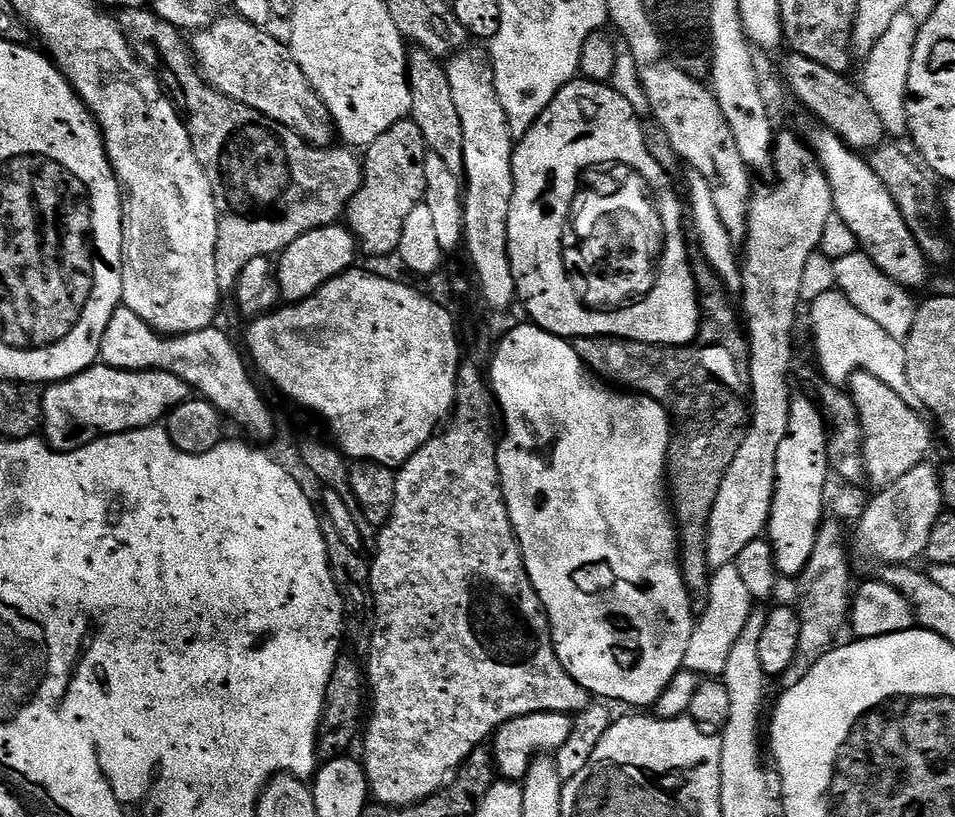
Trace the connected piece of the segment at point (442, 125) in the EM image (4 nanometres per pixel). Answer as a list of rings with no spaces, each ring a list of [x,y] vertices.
[[[413,51],[408,57],[408,85],[412,91],[412,115],[410,118],[416,123],[418,130],[422,130],[422,138],[429,153],[442,158],[442,162],[446,162],[446,166],[450,166],[450,170],[454,170],[458,174],[463,173],[464,143],[462,142],[462,124],[458,118],[458,106],[454,104],[454,90],[450,90],[447,67],[437,57],[431,56],[428,52]]]

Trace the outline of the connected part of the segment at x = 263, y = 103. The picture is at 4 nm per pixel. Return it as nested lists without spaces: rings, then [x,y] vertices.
[[[235,14],[223,16],[213,20],[207,28],[199,29],[190,40],[208,83],[222,94],[258,110],[266,118],[292,128],[308,143],[331,145],[334,140],[332,117],[294,62],[291,51],[261,25],[246,22]]]

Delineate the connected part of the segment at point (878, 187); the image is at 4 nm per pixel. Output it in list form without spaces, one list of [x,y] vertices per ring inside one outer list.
[[[820,130],[810,144],[830,182],[835,215],[856,235],[859,247],[894,283],[909,290],[922,287],[928,280],[929,261],[906,226],[894,198],[890,198],[890,190],[886,190],[882,178],[874,174],[871,163],[865,157],[863,160],[860,157],[863,155],[849,148],[844,139],[831,130]]]

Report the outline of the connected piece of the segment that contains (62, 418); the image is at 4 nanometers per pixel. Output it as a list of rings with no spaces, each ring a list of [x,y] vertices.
[[[97,362],[71,380],[61,380],[51,385],[43,393],[42,436],[57,450],[79,448],[89,434],[97,437],[117,436],[119,432],[133,432],[159,425],[173,408],[183,404],[189,396],[188,384],[172,372],[127,372]]]

